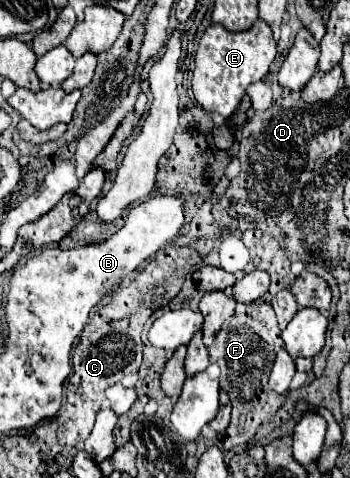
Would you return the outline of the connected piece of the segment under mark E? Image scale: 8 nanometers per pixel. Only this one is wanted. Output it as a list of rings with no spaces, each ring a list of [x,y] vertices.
[[[257,21],[251,29],[241,33],[231,33],[223,25],[209,25],[195,53],[193,93],[197,103],[205,111],[219,113],[229,119],[237,111],[245,89],[269,73],[269,65],[273,63],[275,55],[277,43],[265,21]]]

